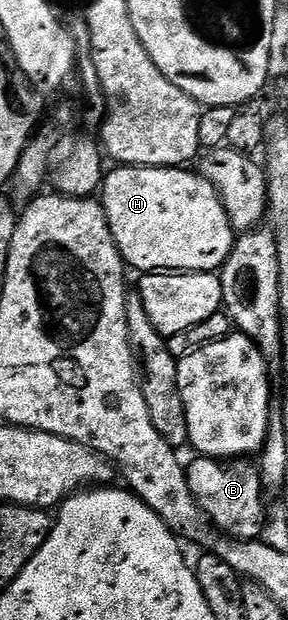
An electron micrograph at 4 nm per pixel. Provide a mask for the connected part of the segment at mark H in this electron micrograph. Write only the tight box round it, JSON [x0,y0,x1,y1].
[102,167,237,273]

